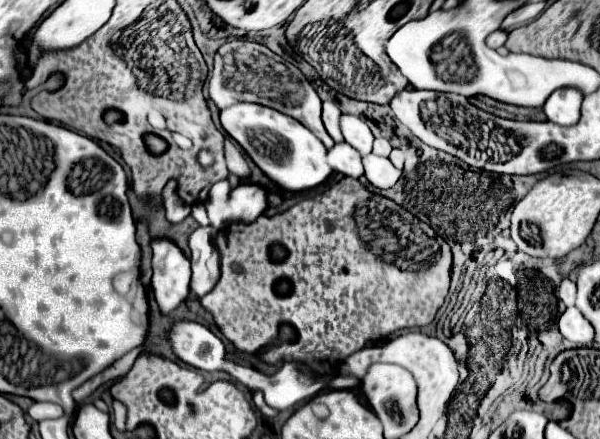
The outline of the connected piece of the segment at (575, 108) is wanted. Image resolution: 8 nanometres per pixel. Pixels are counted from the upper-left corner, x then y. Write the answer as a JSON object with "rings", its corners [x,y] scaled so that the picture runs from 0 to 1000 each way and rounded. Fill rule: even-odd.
{"rings":[[[935,200],[912,223],[905,255],[915,278],[925,278],[932,287],[955,287],[965,273],[968,232],[972,232],[968,210],[955,200]]]}

